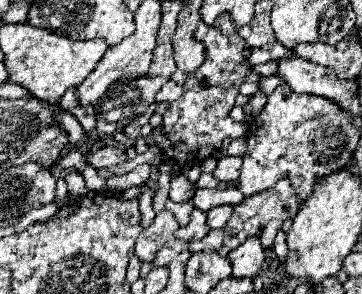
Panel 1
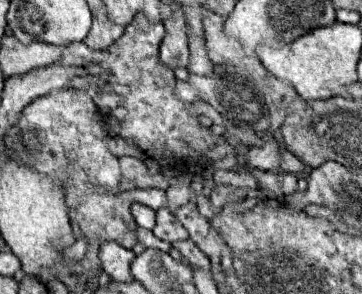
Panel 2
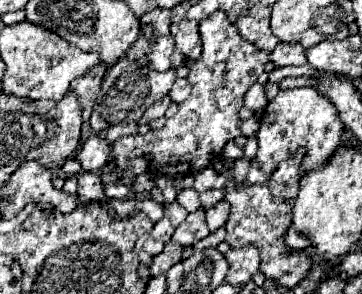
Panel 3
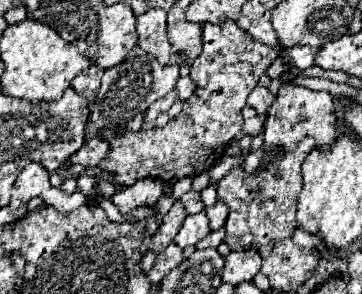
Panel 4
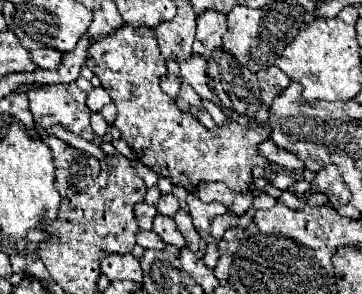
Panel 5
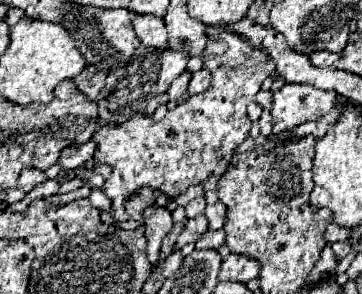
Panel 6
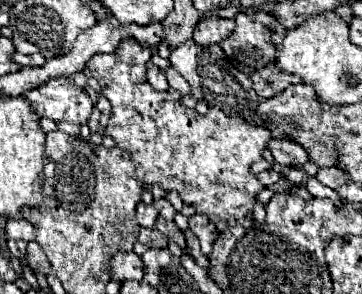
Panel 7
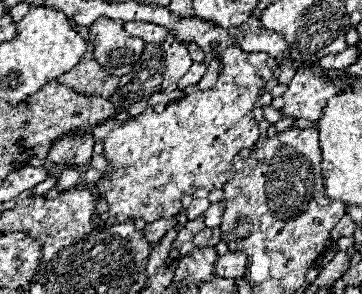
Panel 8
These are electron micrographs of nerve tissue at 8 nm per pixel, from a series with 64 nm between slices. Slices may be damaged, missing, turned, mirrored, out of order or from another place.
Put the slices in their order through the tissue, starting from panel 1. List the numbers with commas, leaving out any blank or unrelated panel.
1, 2, 3, 4, 5, 6, 7, 8

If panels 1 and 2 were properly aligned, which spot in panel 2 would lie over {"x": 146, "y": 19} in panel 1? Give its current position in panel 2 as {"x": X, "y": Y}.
{"x": 215, "y": 19}

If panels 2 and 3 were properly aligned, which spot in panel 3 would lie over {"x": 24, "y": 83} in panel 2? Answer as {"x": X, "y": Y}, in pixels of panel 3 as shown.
{"x": 337, "y": 83}

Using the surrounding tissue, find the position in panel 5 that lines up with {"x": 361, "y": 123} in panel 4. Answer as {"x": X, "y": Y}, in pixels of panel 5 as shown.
{"x": 0, "y": 123}

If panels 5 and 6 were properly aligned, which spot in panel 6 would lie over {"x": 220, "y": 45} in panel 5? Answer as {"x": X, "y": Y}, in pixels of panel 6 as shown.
{"x": 141, "y": 45}

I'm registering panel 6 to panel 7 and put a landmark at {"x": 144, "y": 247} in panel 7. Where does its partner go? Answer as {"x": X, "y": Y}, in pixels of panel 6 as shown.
{"x": 217, "y": 247}

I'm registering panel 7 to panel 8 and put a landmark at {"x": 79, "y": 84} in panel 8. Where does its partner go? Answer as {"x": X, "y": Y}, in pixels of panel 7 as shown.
{"x": 282, "y": 84}

